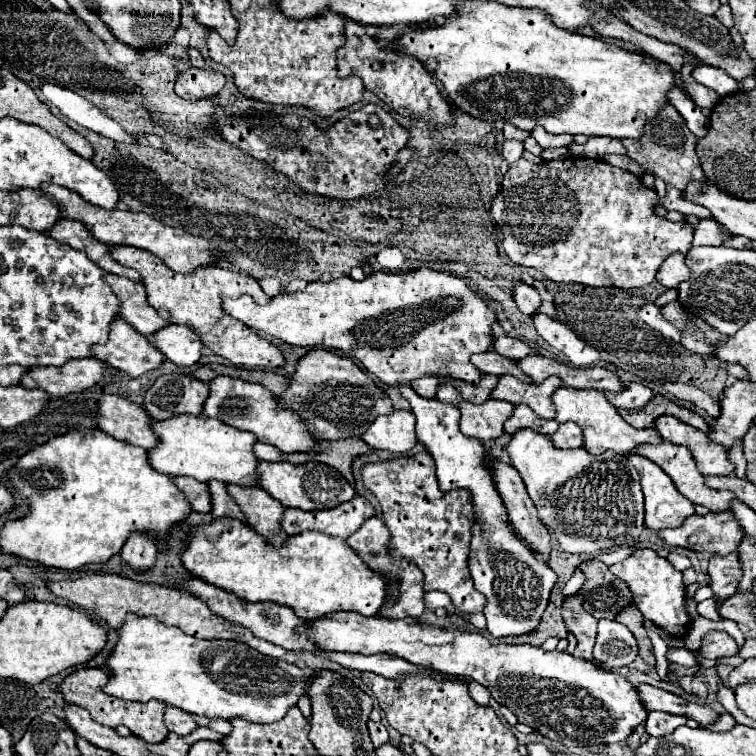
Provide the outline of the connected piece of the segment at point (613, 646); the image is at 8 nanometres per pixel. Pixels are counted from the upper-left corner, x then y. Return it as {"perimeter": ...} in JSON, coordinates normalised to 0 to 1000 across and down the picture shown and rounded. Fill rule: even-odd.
{"perimeter":[[[808,819],[792,821],[792,840],[787,851],[787,872],[806,885],[819,885],[840,874],[845,856],[835,835]]]}

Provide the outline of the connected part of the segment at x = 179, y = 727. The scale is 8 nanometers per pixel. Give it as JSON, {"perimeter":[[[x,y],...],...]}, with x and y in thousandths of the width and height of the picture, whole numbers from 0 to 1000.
{"perimeter":[[[221,935],[218,959],[226,970],[234,970],[234,972],[250,972],[261,964],[261,954],[255,951],[255,946],[250,946],[234,935]]]}

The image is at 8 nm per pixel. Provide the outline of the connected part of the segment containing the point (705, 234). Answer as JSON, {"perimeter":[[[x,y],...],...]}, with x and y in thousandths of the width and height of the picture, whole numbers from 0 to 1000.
{"perimeter":[[[925,290],[925,298],[919,300],[919,316],[917,324],[956,324],[956,319],[962,319],[964,313],[954,306],[951,295],[946,295],[943,290]]]}

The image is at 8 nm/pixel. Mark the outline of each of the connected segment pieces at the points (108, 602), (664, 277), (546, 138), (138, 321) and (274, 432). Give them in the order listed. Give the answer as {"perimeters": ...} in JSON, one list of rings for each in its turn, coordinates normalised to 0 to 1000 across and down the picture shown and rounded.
{"perimeters":[[[[112,761],[112,763],[97,766],[97,769],[65,771],[65,779],[75,790],[83,790],[115,808],[123,808],[134,821],[142,821],[142,827],[149,832],[160,829],[168,811],[179,811],[187,816],[202,813],[202,816],[213,819],[216,824],[239,829],[245,837],[263,843],[263,845],[308,845],[308,848],[327,851],[329,856],[335,856],[343,864],[351,864],[356,869],[372,872],[377,866],[377,858],[372,858],[356,848],[340,845],[332,835],[324,835],[324,829],[319,829],[313,824],[303,824],[303,821],[282,813],[276,808],[276,803],[271,803],[271,798],[266,798],[266,792],[261,792],[261,787],[250,787],[250,782],[239,782],[231,776],[208,774],[208,771],[184,771],[184,769],[160,763],[160,761]]],[[[888,337],[888,343],[882,343],[874,351],[874,356],[872,356],[866,369],[874,374],[874,380],[890,382],[898,374],[909,372],[911,366],[914,366],[914,361],[911,361],[911,353],[906,351],[906,340],[903,337]]],[[[708,168],[702,173],[702,179],[710,184],[710,189],[718,197],[724,197],[724,194],[750,194],[753,189],[758,189],[758,179],[750,179],[750,176],[745,176],[745,179],[729,179],[718,168]]],[[[139,364],[139,372],[147,377],[149,388],[160,396],[160,419],[173,427],[187,443],[202,443],[210,435],[221,433],[224,425],[213,422],[202,406],[194,401],[189,374],[176,374],[165,366]]],[[[284,499],[279,507],[276,528],[269,536],[269,546],[274,552],[292,554],[295,560],[303,560],[311,567],[337,573],[345,586],[356,586],[366,591],[374,599],[411,599],[419,589],[419,581],[406,567],[406,560],[385,541],[377,541],[366,533],[366,525],[343,507],[329,507],[308,499]]]]}

